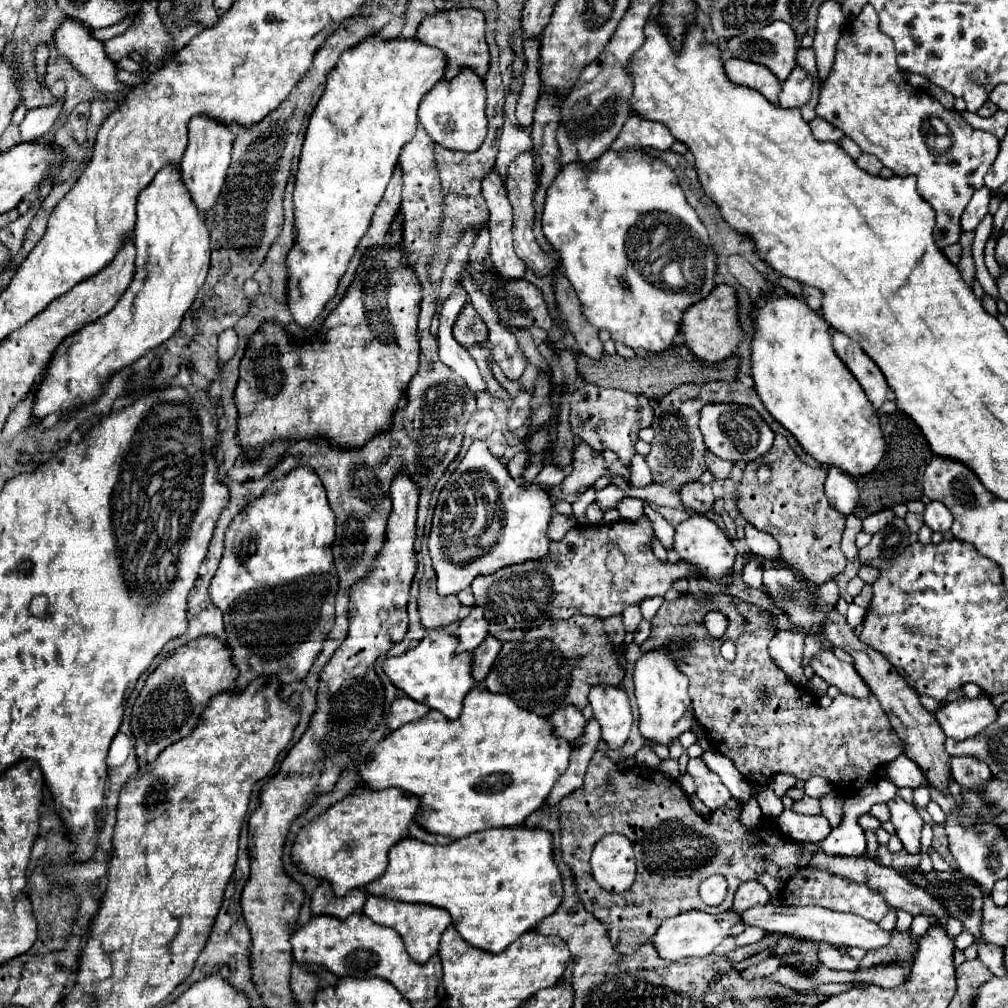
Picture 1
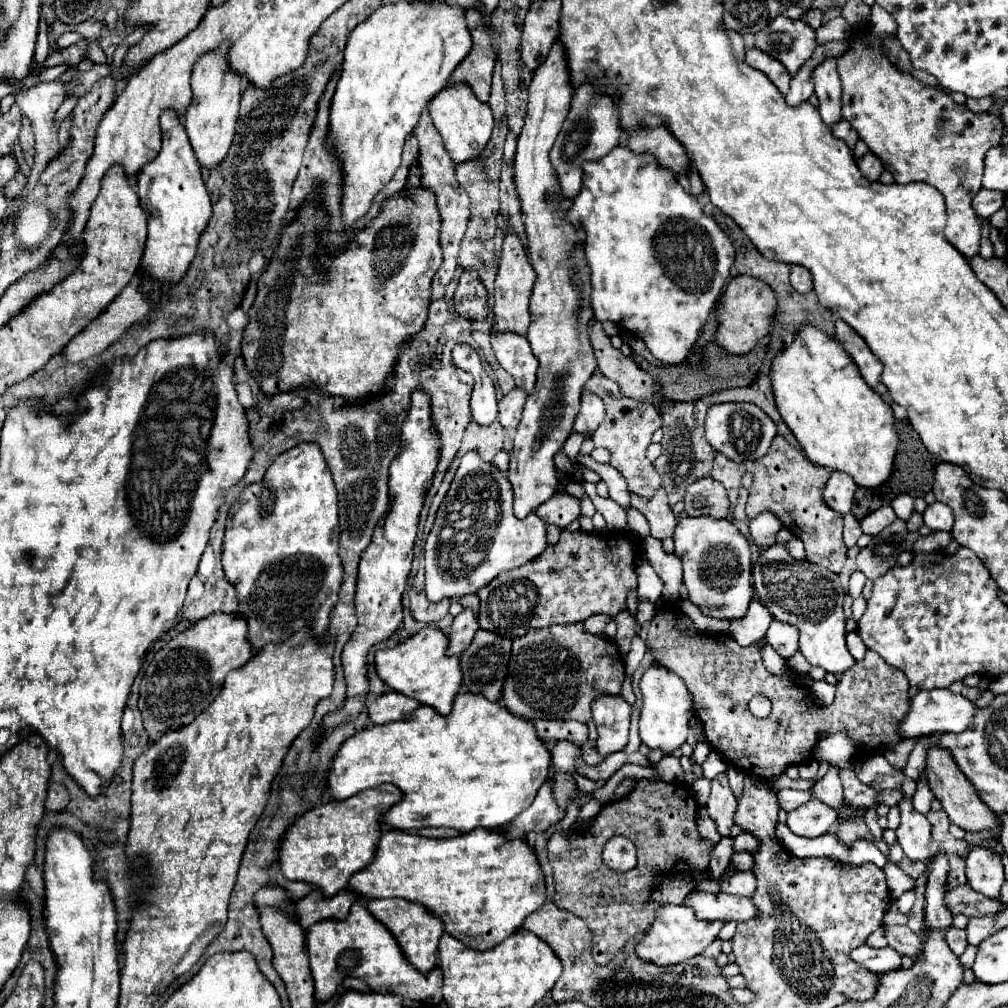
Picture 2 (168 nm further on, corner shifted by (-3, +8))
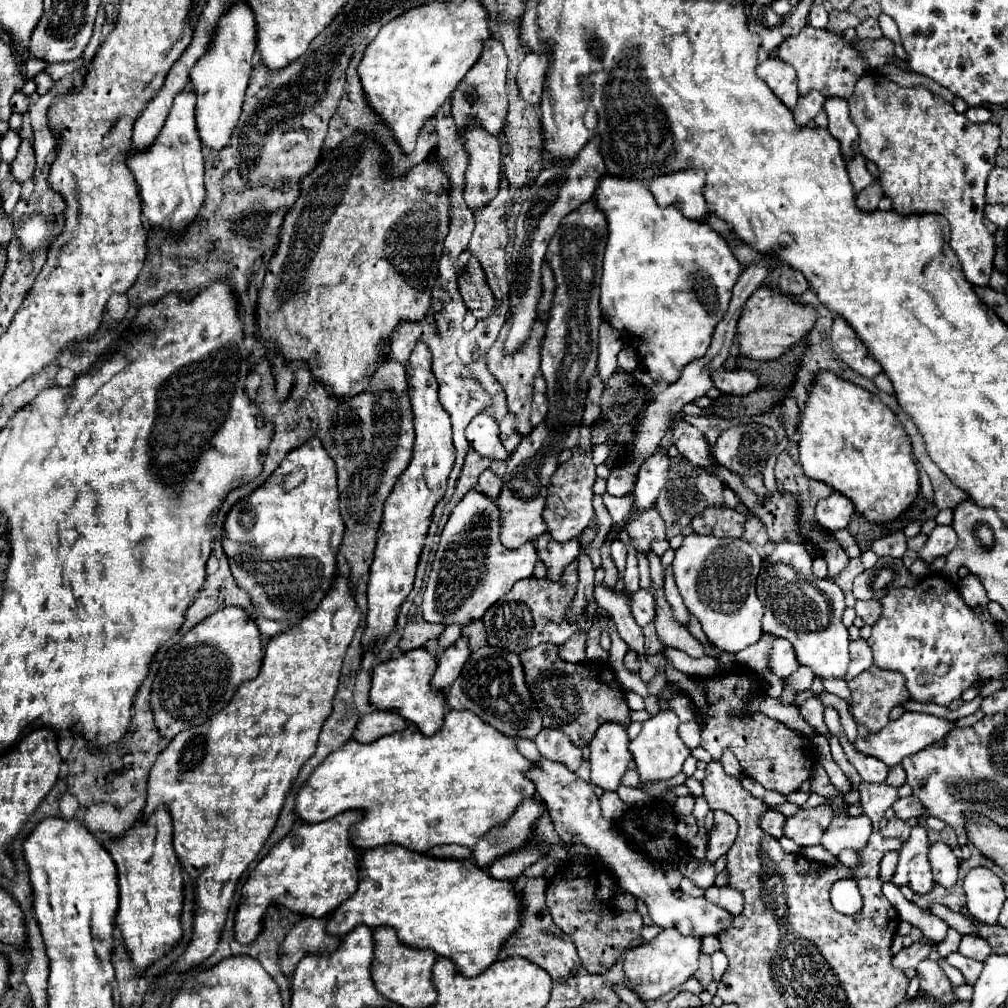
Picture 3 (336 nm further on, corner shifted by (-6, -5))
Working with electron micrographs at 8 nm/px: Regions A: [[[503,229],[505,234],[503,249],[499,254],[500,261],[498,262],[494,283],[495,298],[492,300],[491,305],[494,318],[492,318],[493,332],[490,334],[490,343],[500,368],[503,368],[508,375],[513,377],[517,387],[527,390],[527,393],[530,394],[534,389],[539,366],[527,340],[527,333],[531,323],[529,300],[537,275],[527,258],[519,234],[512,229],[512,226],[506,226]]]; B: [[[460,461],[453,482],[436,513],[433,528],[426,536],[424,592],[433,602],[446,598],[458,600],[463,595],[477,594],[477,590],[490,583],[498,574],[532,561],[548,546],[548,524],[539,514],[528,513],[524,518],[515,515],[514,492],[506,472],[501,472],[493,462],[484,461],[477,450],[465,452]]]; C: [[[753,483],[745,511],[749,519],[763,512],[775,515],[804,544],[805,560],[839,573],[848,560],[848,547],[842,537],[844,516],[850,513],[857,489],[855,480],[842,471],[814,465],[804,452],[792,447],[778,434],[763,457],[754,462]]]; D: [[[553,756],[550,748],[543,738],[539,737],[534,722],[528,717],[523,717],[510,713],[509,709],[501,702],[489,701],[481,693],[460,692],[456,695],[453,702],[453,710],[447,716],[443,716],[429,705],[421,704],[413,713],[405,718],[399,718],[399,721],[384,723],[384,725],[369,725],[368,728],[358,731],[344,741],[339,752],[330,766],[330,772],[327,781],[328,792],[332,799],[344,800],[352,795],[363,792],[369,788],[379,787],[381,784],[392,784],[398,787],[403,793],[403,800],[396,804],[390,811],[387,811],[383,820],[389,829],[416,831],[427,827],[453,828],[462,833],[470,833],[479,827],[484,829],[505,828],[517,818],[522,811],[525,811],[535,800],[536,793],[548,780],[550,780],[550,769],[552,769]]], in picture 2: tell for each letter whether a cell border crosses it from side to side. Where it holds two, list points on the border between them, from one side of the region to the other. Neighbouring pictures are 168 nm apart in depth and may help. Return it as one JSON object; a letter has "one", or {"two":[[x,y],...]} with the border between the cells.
{"A":{"two":[[493,331],[513,330],[526,336]]},"B":"one","C":{"two":[[831,471],[822,491],[822,499],[833,510],[844,515]]},"D":"one"}

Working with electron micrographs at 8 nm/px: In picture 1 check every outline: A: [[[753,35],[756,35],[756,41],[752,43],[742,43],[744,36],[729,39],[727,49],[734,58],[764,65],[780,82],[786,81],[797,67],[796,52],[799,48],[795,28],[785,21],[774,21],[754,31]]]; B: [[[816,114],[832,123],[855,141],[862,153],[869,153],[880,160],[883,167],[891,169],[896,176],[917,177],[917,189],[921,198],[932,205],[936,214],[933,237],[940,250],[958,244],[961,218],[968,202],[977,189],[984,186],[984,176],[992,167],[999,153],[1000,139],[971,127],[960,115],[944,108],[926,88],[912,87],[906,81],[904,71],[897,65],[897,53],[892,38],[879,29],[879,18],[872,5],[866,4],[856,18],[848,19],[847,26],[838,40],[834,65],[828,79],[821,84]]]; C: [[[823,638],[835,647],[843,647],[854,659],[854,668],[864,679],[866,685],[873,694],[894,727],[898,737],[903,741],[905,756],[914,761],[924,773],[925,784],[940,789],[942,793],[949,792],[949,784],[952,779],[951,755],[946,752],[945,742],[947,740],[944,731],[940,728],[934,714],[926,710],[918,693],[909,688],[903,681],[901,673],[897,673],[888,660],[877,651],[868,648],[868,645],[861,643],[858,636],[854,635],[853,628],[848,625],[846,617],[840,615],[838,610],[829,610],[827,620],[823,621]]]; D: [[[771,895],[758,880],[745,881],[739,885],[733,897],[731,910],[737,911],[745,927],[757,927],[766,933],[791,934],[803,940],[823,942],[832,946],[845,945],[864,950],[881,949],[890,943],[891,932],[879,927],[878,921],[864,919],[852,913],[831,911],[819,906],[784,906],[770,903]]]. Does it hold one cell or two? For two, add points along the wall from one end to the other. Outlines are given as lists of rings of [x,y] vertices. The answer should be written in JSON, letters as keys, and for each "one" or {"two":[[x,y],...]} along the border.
{"A":"one","B":"one","C":"one","D":{"two":[[769,902],[766,904],[755,904],[739,913]]}}

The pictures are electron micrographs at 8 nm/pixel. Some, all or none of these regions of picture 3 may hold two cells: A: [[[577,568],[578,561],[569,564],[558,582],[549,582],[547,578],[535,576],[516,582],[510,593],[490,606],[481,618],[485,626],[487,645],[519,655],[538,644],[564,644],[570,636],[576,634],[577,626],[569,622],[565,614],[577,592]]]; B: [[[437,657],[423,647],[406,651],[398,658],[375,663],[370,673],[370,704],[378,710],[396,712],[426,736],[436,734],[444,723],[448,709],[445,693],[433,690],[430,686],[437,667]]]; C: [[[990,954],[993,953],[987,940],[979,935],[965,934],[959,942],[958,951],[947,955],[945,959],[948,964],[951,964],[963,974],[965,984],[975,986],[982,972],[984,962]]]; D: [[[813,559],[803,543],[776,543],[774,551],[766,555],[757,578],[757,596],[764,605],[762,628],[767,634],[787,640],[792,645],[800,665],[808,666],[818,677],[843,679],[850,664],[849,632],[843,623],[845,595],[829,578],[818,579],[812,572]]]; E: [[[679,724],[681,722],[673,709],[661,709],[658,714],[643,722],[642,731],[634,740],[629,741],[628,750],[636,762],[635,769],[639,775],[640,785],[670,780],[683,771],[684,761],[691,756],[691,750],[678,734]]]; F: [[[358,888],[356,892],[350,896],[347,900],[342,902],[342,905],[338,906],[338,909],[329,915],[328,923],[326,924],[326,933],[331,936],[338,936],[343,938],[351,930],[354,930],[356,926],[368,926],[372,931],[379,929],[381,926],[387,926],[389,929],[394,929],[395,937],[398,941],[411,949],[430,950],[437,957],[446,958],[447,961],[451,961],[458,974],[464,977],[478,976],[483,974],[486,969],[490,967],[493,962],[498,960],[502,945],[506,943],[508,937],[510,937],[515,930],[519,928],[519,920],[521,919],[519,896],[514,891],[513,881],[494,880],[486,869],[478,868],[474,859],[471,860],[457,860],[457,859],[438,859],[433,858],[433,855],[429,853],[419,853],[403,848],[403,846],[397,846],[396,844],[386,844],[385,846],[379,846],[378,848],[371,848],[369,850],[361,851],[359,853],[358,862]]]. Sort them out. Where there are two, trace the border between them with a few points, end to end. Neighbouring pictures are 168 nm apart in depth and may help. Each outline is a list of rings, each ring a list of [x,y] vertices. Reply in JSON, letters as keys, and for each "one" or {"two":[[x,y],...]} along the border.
{"A":"one","B":"one","C":{"two":[[956,952],[970,957],[983,963]]},"D":"one","E":"one","F":"one"}

